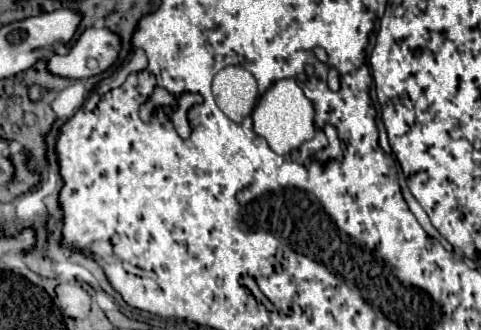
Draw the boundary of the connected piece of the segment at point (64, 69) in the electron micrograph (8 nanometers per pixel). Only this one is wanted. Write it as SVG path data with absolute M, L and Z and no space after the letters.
M88 27L66 55L50 55L46 69L66 79L86 79L106 71L118 57L120 39L108 29Z

